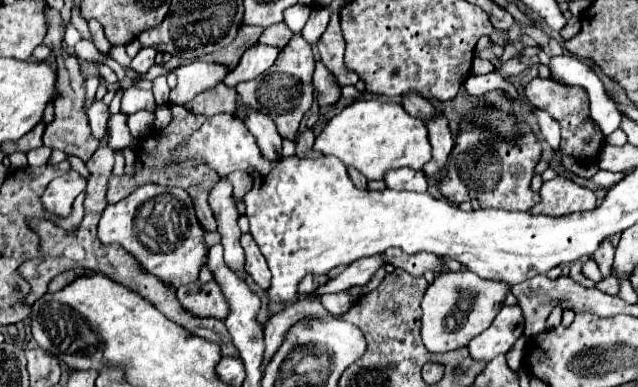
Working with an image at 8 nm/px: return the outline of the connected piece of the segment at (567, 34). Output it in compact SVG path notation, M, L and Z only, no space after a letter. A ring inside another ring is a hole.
M570 17L568 19L568 23L564 25L564 29L560 31L560 35L562 35L562 39L570 39L570 37L574 37L576 33L580 31L580 21L578 21L578 17Z

